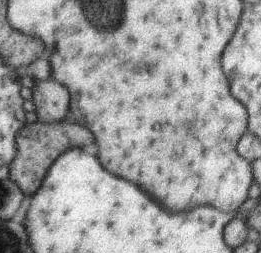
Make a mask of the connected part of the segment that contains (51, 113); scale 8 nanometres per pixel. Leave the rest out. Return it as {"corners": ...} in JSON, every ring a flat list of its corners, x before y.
{"corners":[[55,79,36,81,32,87,32,100,41,122,61,122,69,116,69,91]]}

